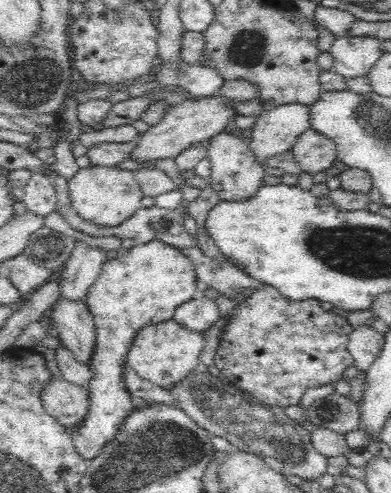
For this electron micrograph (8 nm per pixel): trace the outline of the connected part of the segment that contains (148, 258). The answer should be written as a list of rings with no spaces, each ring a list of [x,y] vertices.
[[[153,239],[116,253],[104,262],[100,275],[85,297],[96,328],[96,347],[92,355],[91,383],[88,385],[89,415],[69,432],[76,451],[86,461],[96,457],[112,441],[124,419],[136,409],[124,380],[124,364],[136,332],[145,325],[173,319],[179,305],[196,297],[196,266],[180,248]]]

